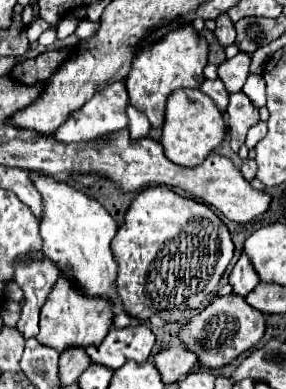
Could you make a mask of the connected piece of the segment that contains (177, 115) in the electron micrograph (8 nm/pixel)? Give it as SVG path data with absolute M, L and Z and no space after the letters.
M179 89L167 99L161 145L169 161L181 167L197 167L209 153L213 153L225 141L225 137L227 137L227 127L221 111L199 89Z

